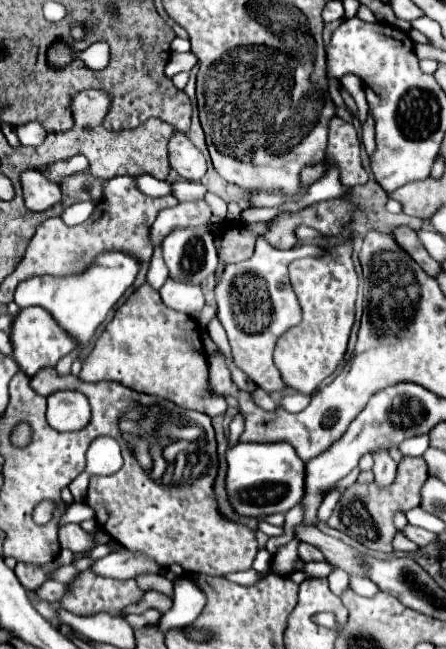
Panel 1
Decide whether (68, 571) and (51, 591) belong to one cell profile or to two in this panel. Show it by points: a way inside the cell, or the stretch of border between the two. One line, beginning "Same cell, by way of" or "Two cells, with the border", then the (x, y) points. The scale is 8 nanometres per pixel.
Two cells, with the border (50, 578), (53, 581), (61, 582), (63, 585), (67, 584)

